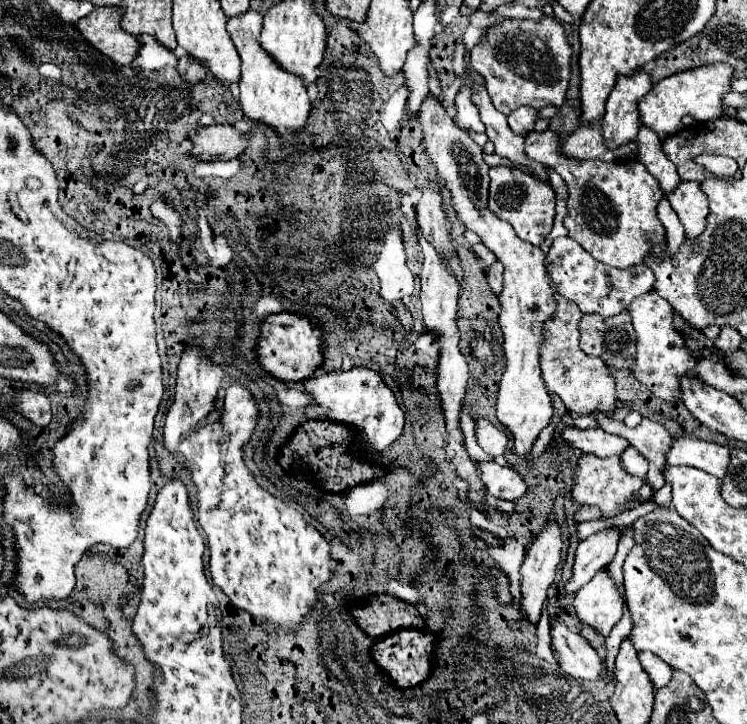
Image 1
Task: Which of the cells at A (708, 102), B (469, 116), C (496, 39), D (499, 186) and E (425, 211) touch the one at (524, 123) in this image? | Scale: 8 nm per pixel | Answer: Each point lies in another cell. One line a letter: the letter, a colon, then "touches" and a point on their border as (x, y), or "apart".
A: apart
B: apart
C: touches (524, 105)
D: apart
E: apart

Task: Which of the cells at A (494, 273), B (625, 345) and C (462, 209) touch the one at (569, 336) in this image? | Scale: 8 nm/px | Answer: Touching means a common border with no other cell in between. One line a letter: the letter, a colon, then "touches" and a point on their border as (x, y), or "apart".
A: apart
B: touches (585, 352)
C: touches (543, 342)

